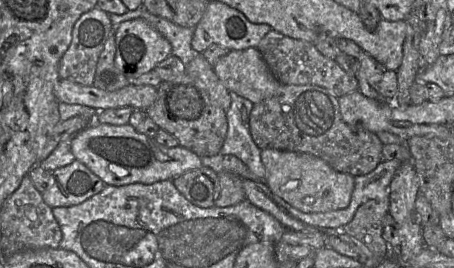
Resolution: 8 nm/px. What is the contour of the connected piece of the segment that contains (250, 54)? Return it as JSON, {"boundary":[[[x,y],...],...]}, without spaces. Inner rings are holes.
{"boundary":[[[257,47],[228,52],[213,64],[213,70],[229,91],[254,104],[272,97],[281,86]]]}

